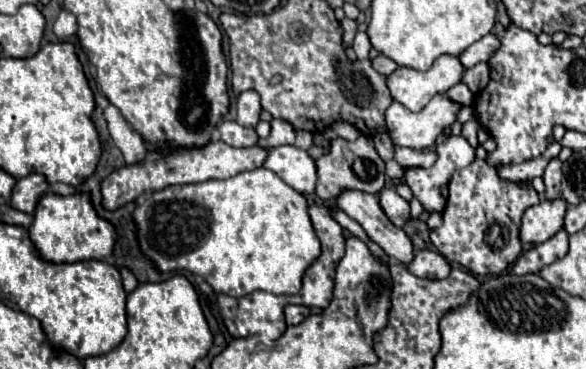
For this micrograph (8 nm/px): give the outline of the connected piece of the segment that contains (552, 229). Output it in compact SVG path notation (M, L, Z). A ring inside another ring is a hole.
M543 200L537 206L525 210L521 218L519 240L521 244L541 244L563 228L567 204L565 200Z

